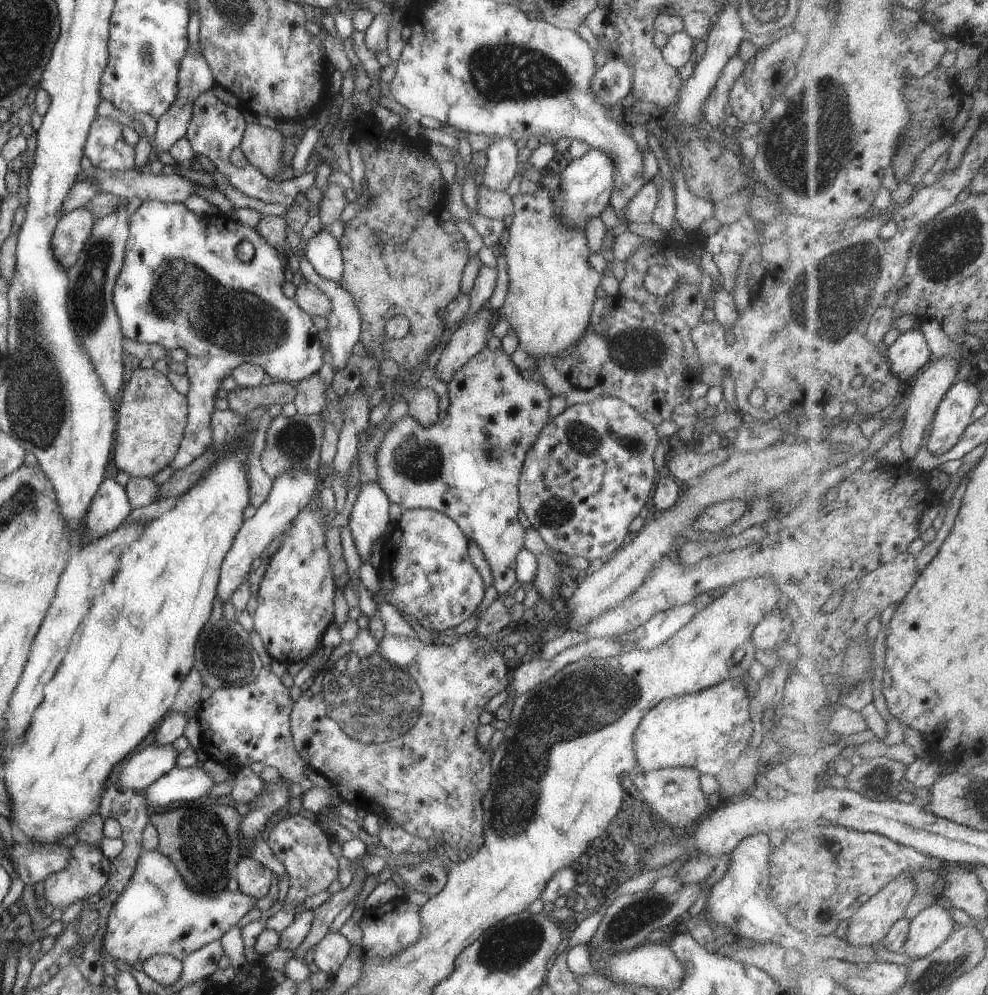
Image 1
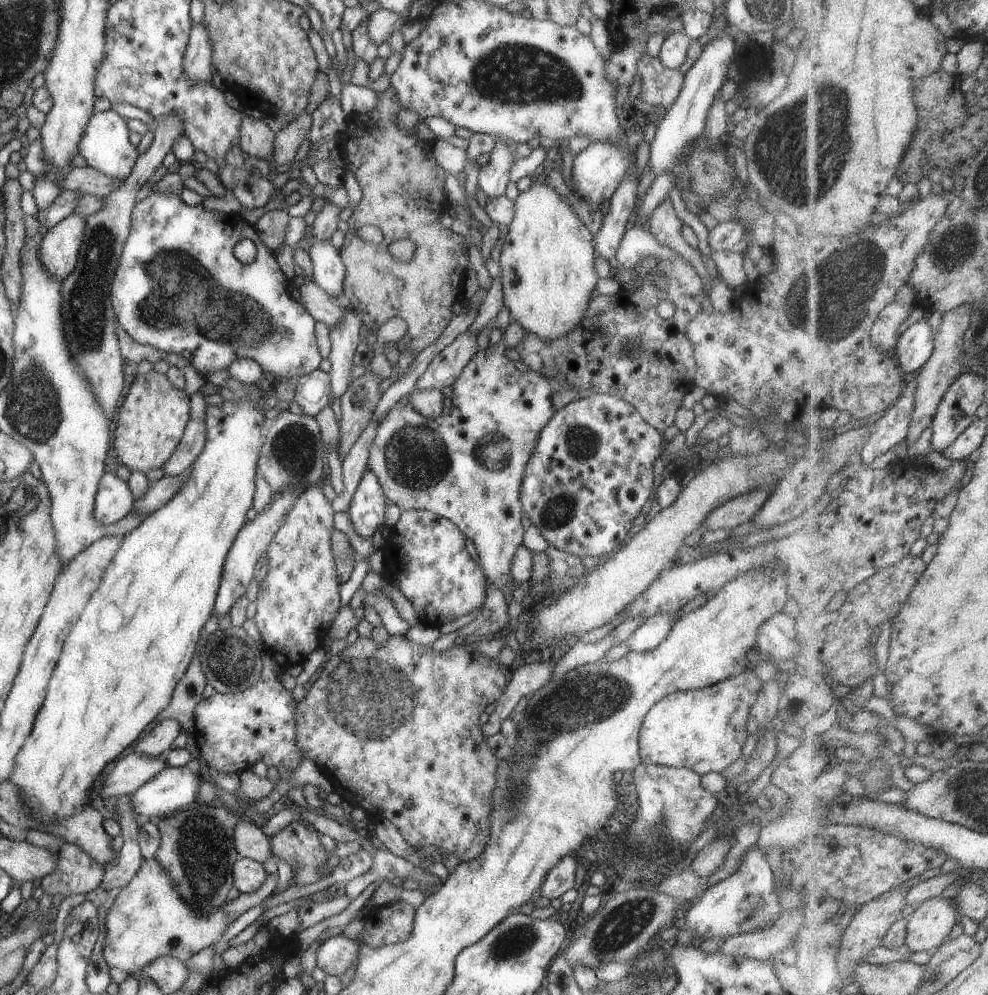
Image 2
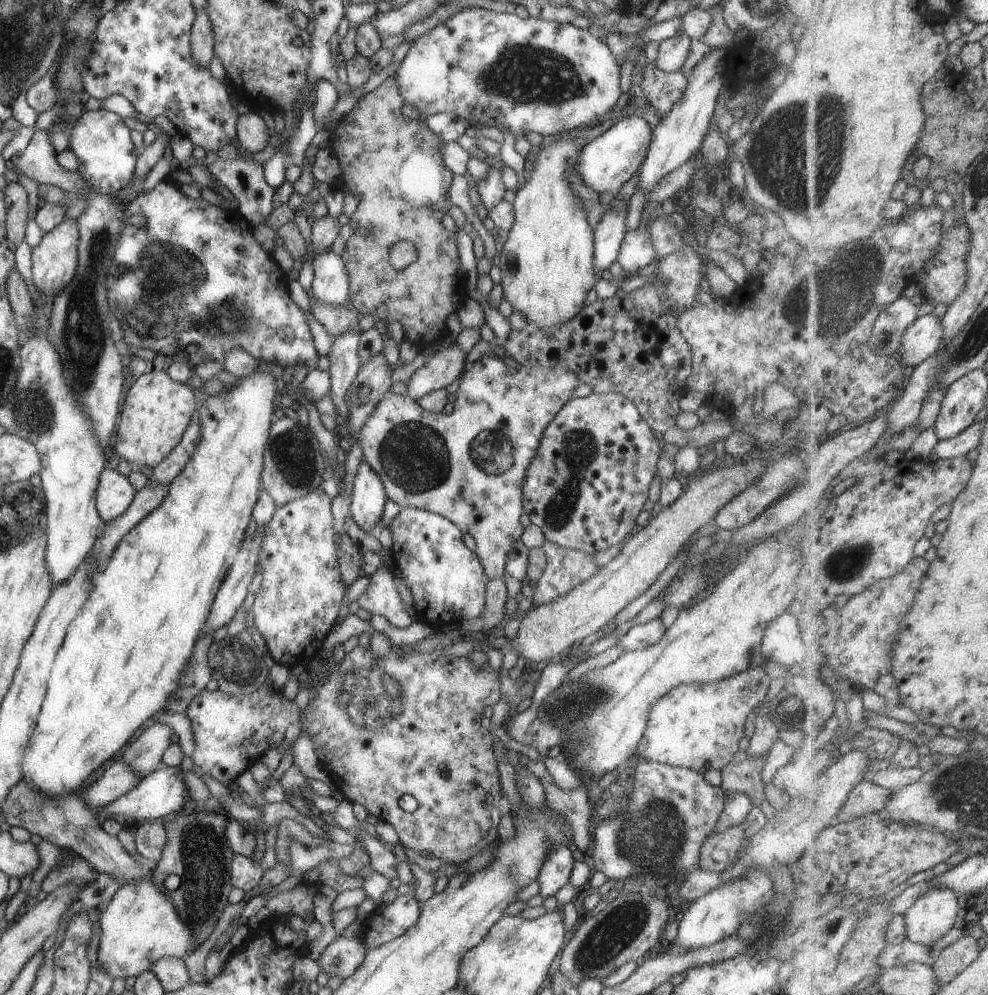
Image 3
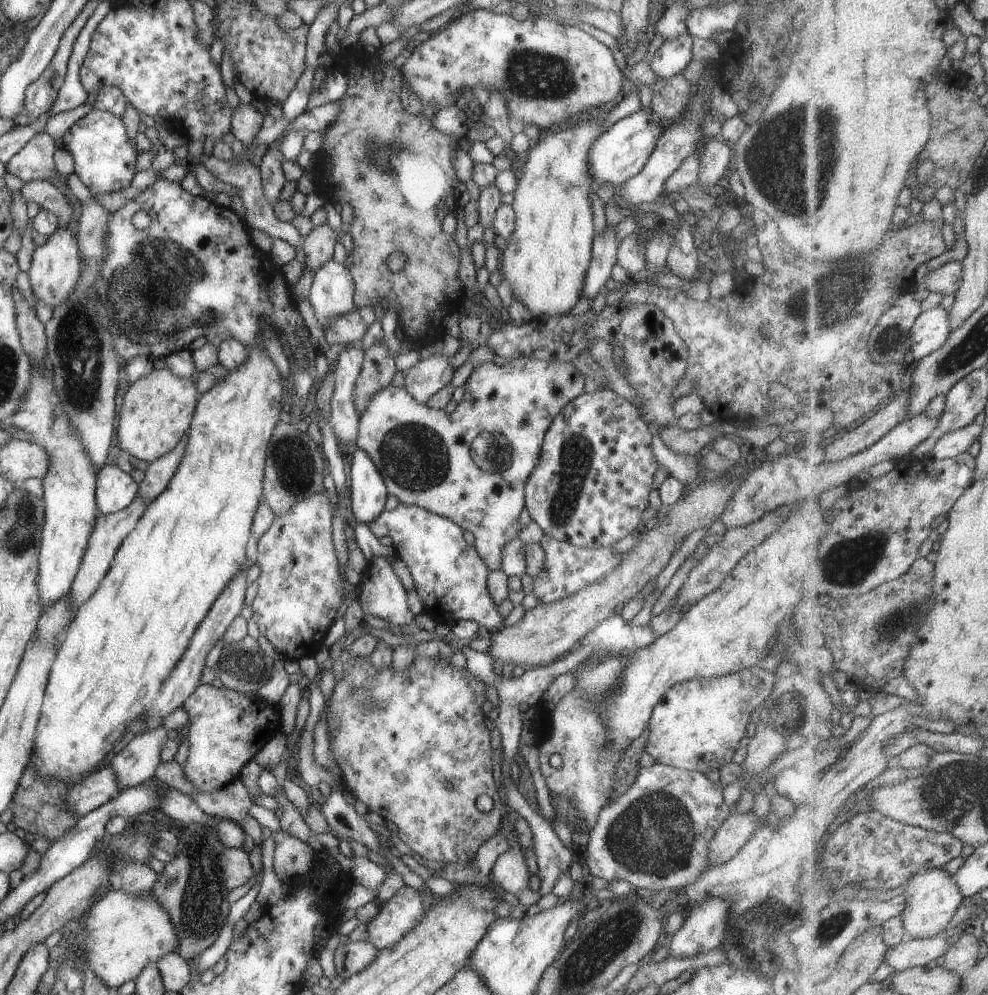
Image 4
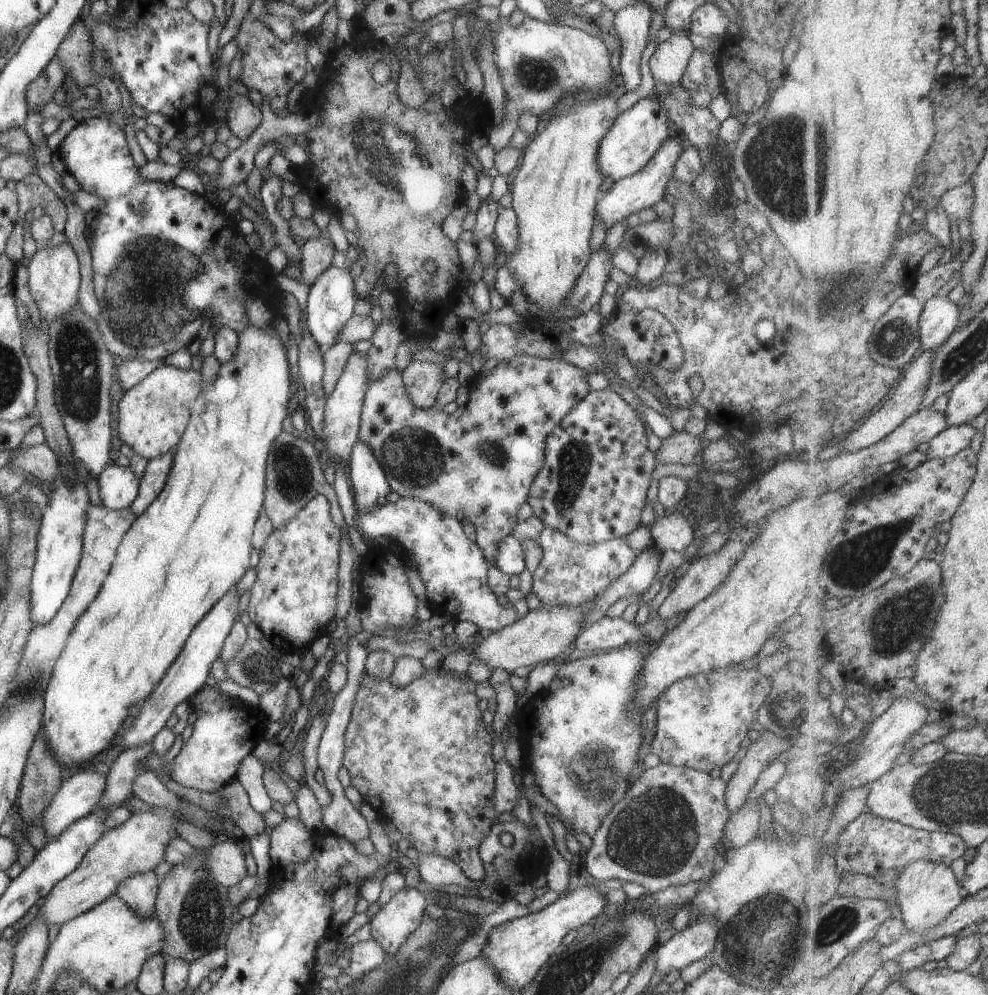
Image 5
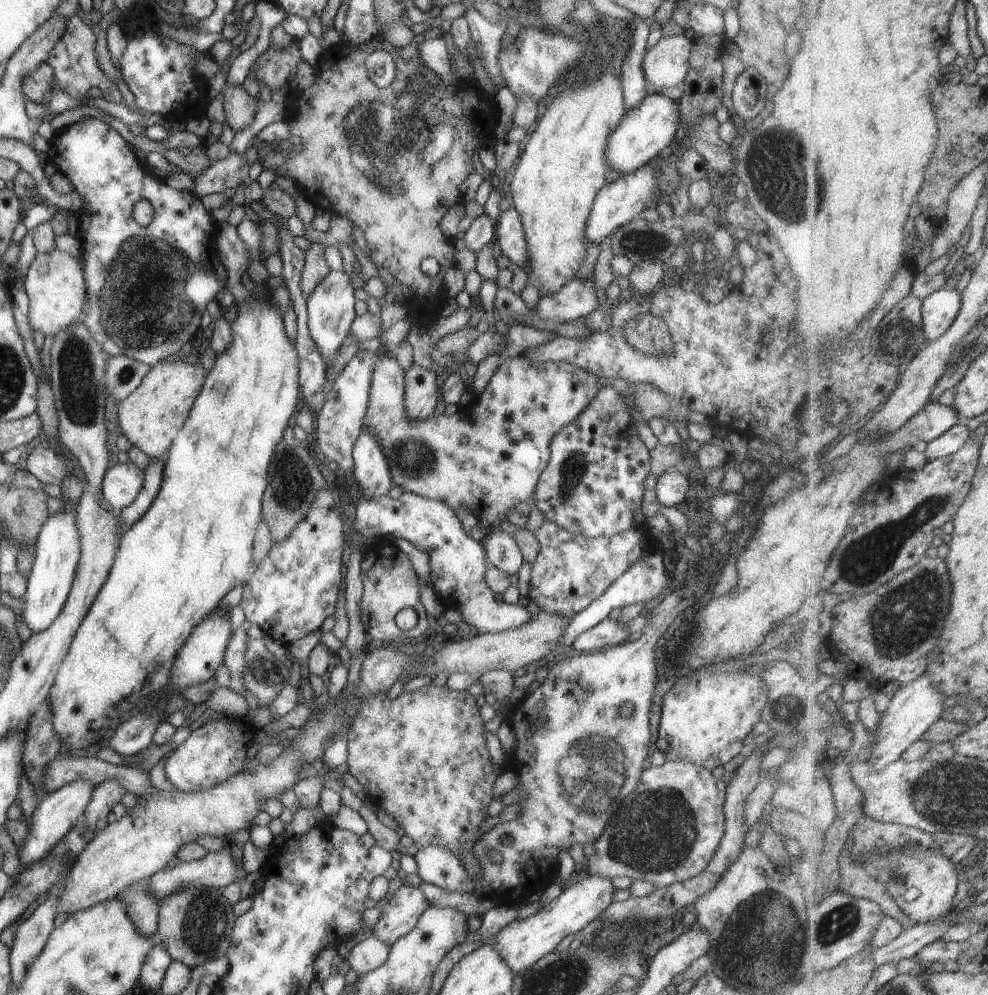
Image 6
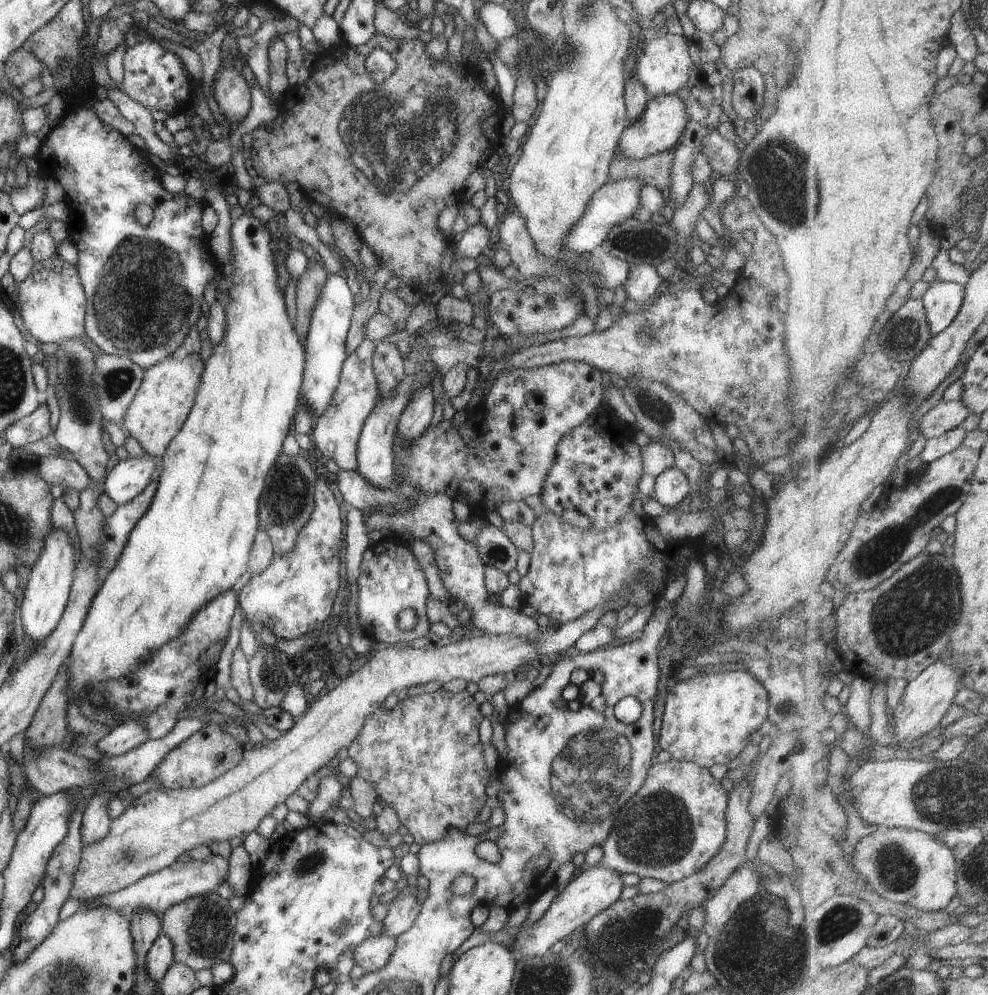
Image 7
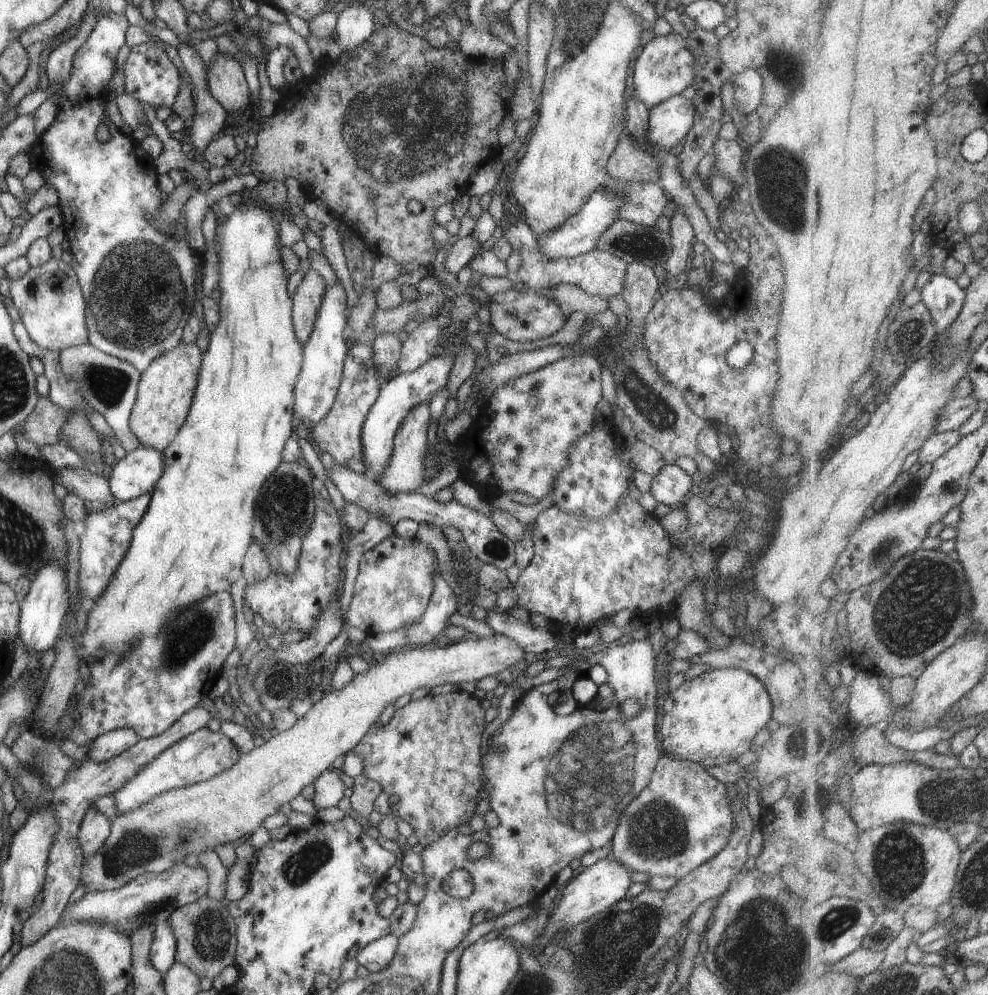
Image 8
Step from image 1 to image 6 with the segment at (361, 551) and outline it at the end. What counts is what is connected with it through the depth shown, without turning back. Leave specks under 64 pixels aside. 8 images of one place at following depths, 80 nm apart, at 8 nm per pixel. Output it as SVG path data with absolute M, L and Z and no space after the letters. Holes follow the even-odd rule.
M361 432L352 448L353 466L350 472L365 499L387 495L394 486L389 476L387 460L381 452L377 438Z

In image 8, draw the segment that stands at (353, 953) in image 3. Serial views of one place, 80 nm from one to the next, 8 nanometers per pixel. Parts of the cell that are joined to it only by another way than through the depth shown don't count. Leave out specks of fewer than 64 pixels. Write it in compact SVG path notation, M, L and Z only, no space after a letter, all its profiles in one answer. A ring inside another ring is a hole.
M389 934L363 946L354 958L370 973L381 972L393 960L396 946L397 938Z

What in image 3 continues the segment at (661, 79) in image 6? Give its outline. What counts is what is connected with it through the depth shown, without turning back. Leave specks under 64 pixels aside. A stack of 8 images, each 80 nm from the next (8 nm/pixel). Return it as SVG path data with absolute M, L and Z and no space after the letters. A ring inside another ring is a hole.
M682 32L663 40L659 43L657 58L653 61L655 68L667 73L679 71L687 58L690 42Z

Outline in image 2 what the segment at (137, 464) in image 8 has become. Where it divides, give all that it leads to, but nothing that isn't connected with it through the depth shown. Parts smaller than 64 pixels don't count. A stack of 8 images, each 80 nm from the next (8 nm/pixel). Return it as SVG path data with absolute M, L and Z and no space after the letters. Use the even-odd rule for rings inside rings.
M103 473L93 503L93 518L99 524L112 525L132 510L134 498L126 482L117 475Z

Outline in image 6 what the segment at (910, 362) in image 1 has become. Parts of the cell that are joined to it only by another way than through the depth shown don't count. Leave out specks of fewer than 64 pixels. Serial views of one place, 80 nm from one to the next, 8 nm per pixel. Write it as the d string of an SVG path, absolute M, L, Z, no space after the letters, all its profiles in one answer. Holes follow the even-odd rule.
M941 289L922 300L924 335L933 342L949 332L962 307L962 293Z

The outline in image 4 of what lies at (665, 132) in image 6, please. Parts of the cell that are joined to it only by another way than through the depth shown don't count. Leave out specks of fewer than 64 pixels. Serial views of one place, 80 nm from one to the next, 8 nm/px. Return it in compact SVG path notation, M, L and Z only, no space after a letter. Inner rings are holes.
M650 105L648 108L637 108L633 114L617 120L615 124L605 129L591 144L587 156L587 174L593 178L594 192L605 182L612 187L619 187L621 182L632 178L645 166L645 162L655 148L659 134L663 132L659 122L652 119L653 116Z

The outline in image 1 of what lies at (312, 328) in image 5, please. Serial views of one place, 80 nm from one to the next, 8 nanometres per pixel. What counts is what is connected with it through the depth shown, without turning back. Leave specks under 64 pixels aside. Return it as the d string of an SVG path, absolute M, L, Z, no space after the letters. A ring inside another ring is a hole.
M322 229L313 234L302 250L304 258L319 276L325 280L339 282L344 267L340 244L328 230Z

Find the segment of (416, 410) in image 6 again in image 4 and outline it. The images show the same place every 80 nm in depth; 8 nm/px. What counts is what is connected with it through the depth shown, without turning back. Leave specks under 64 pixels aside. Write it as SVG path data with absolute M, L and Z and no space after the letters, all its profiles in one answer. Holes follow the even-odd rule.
M431 356L419 360L404 371L403 389L417 401L424 405L437 390L451 381L453 368L447 356Z

